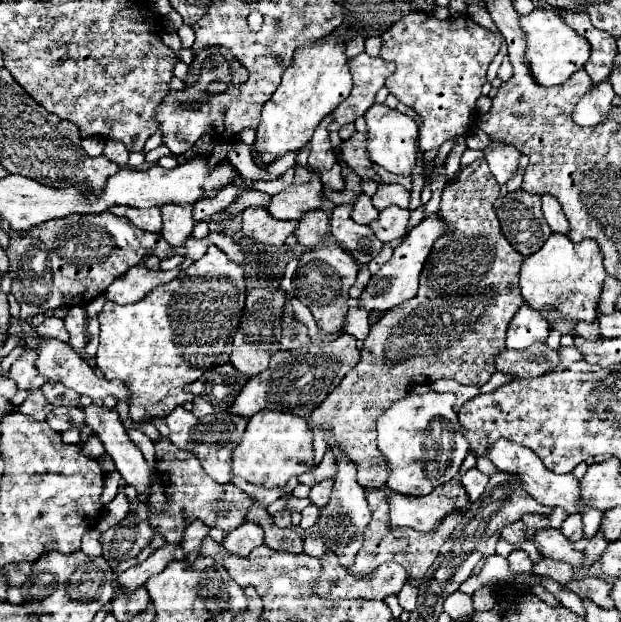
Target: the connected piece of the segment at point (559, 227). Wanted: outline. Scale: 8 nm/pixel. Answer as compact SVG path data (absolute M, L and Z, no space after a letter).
M550 194L542 196L542 212L544 212L544 218L546 218L548 226L552 228L552 232L560 232L560 234L570 232L570 226L562 212L562 206L554 196L550 196Z

